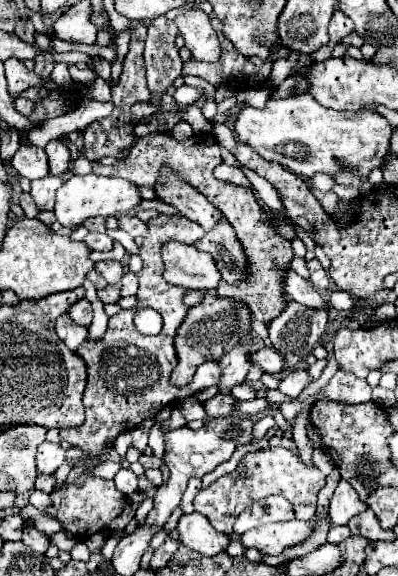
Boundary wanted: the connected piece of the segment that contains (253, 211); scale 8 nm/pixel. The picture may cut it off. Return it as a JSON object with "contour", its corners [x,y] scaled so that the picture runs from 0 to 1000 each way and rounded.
{"contour":[[[392,231],[392,234],[352,238],[347,248],[332,255],[332,273],[322,273],[317,283],[291,283],[291,300],[271,300],[271,293],[256,290],[256,304],[312,307],[342,321],[362,321],[362,325],[382,328],[387,314],[397,311],[397,293],[407,286],[437,286],[437,293],[447,293],[447,300],[457,300],[457,307],[467,307],[467,314],[477,314],[477,321],[487,321],[543,363],[553,363],[563,370],[563,377],[588,394],[598,418],[613,429],[613,443],[618,443],[618,457],[623,457],[618,484],[593,488],[593,491],[568,491],[563,484],[553,484],[553,491],[543,498],[548,512],[598,516],[603,523],[618,523],[618,530],[628,530],[628,540],[638,543],[638,554],[648,554],[658,561],[678,561],[724,530],[719,505],[714,505],[714,477],[729,467],[739,436],[729,429],[729,418],[709,418],[709,411],[698,411],[688,405],[688,398],[678,398],[678,391],[668,391],[668,370],[643,352],[633,328],[618,328],[618,325],[603,325],[588,318],[568,318],[568,314],[548,314],[533,304],[538,290],[553,283],[558,283],[558,273],[553,273],[548,245],[533,234],[518,234],[518,238],[497,234],[497,238],[477,238],[467,245],[442,245],[442,241],[432,241],[432,234]]]}

